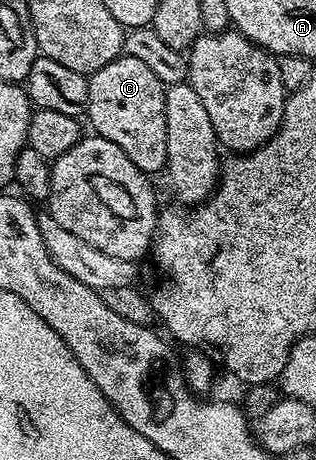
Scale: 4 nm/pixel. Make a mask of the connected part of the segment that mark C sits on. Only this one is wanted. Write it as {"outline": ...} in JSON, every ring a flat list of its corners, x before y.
{"outline":[[120,55,117,59,105,63,105,67,101,67,96,73,90,74,87,83,85,117,86,120,91,120,91,125,95,128,92,130,98,136,109,139,109,143,117,143,117,147,121,147,121,151,125,151,125,155,129,155,129,159,133,159,133,163,142,173,148,175,162,174,167,168,167,144,165,143,166,94,163,81,157,79,157,75,153,75,153,71,149,71,149,67,145,67,145,63,126,55]]}

